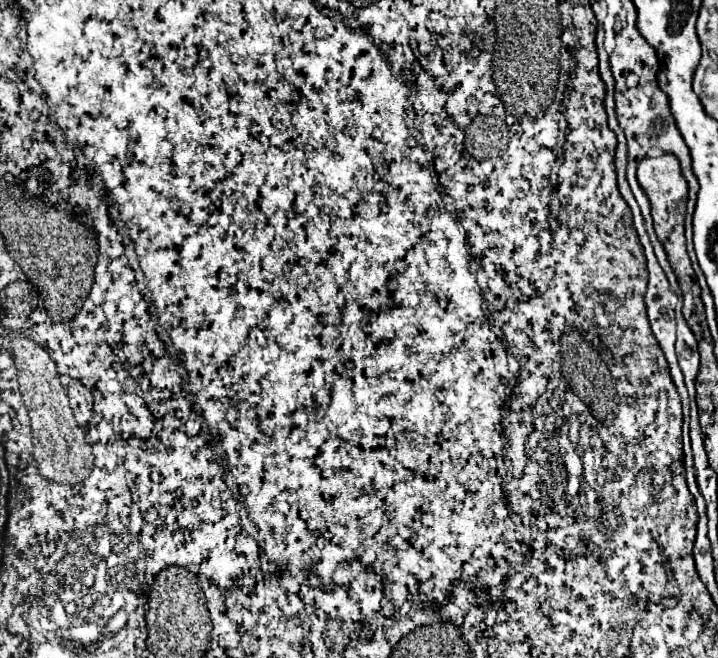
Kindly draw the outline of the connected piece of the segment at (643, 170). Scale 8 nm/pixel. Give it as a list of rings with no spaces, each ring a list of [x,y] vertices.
[[[664,153],[660,157],[644,157],[638,165],[638,181],[652,203],[654,229],[664,249],[686,251],[684,215],[686,215],[686,201],[688,201],[688,181],[684,179],[684,175],[680,175],[680,161],[676,159],[676,155]]]

